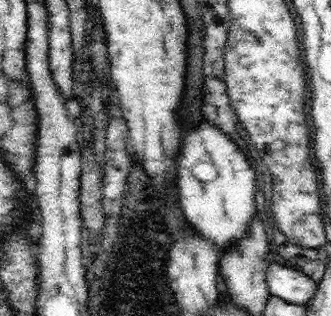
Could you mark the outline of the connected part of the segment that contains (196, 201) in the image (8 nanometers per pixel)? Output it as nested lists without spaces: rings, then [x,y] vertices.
[[[203,119],[203,123],[186,130],[177,159],[176,197],[177,204],[186,216],[189,225],[209,239],[216,250],[223,253],[248,233],[255,218],[255,170],[251,168],[247,156],[237,148],[238,144],[220,128]]]

